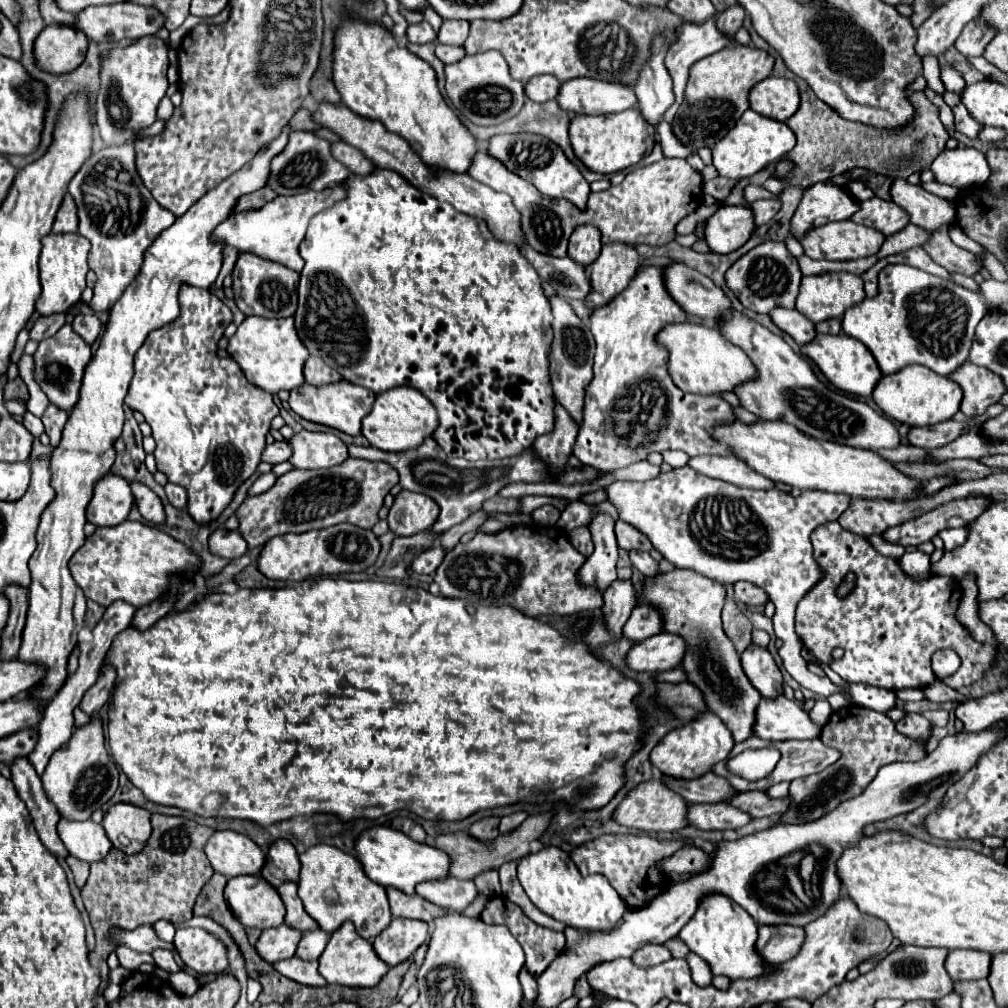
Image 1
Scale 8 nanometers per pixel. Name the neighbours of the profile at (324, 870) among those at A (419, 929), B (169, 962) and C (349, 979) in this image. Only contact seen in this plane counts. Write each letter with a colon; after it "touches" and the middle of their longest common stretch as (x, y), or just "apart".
A: touches (383, 929)
B: apart
C: touches (355, 930)

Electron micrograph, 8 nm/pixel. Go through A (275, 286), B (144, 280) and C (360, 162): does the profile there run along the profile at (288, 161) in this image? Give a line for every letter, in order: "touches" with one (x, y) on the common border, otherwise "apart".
A: apart
B: touches (275, 155)
C: touches (338, 160)

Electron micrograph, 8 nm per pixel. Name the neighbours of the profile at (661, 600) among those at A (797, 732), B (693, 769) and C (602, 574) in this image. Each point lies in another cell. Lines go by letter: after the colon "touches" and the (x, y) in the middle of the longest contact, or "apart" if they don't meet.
A: touches (754, 715)
B: touches (724, 724)
C: apart

